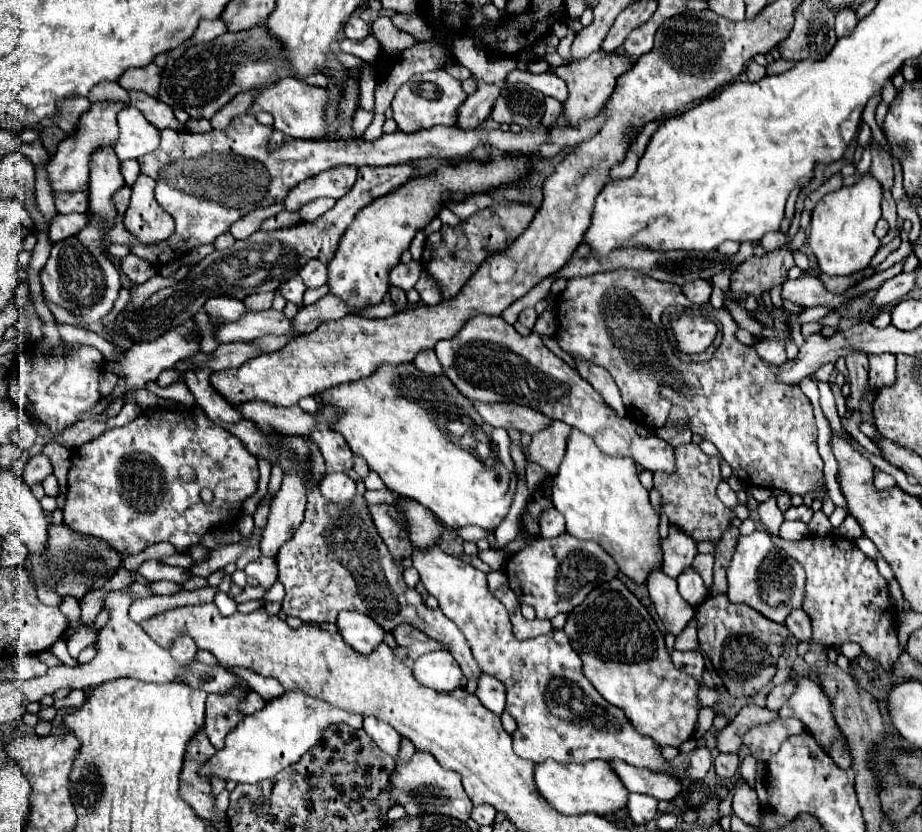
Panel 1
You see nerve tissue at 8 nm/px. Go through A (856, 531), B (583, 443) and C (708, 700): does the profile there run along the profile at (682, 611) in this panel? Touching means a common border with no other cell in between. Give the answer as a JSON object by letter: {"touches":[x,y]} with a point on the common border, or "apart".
{"A":"apart","B":{"touches":[650,574]},"C":"apart"}

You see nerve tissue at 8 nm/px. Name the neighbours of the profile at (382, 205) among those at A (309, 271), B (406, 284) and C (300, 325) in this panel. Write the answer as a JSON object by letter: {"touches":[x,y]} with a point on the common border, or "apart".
{"A":{"touches":[327,273]},"B":{"touches":[389,273]},"C":{"touches":[342,300]}}

